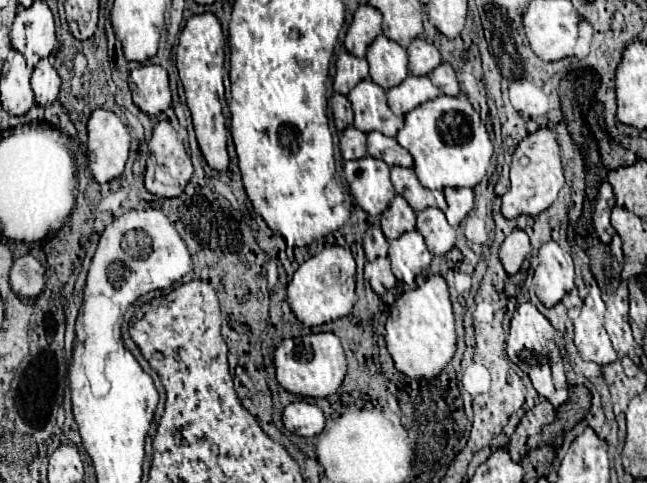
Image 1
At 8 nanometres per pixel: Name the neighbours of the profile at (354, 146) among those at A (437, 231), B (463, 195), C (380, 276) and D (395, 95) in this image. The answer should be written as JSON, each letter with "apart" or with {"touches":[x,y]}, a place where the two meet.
{"A":"apart","B":"apart","C":"apart","D":"apart"}

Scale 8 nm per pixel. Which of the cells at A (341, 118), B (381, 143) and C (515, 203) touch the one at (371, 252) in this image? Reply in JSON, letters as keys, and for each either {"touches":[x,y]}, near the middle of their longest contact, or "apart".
{"A":"apart","B":"apart","C":"apart"}

